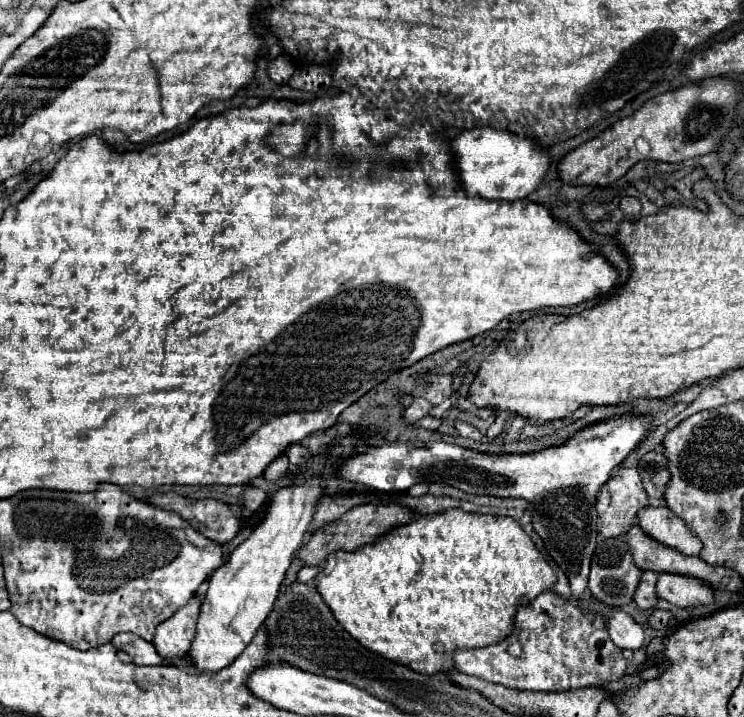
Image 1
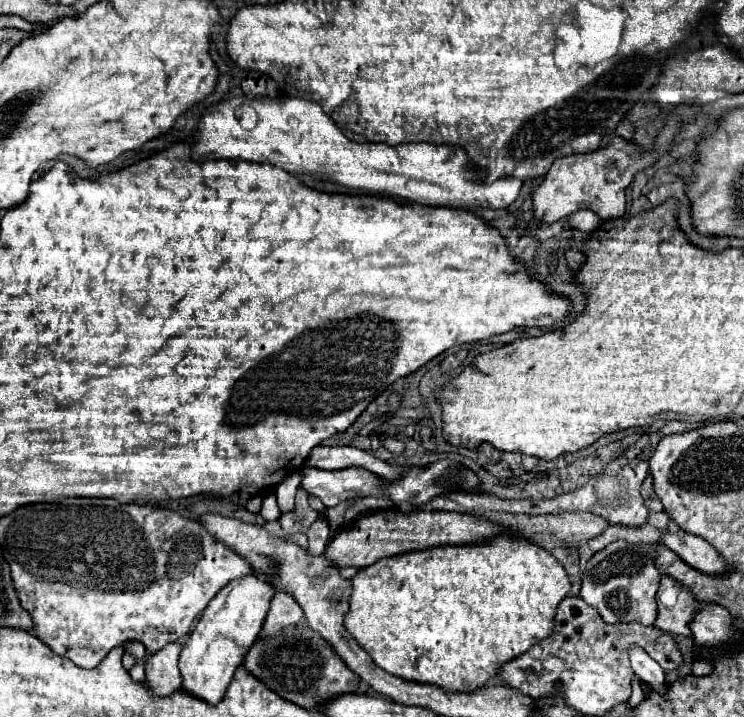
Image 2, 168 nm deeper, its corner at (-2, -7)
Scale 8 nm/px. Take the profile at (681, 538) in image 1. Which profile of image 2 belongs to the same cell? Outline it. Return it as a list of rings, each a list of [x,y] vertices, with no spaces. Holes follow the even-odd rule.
[[[663,531],[659,537],[659,543],[669,547],[671,551],[675,551],[687,565],[691,565],[703,573],[719,575],[719,573],[727,571],[721,555],[703,537],[691,535],[687,531],[677,531],[677,533]]]

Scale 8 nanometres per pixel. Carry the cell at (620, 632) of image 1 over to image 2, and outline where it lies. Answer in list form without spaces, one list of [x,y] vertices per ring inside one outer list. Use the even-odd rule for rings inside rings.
[[[635,645],[627,653],[629,653],[629,661],[631,661],[631,667],[633,667],[635,675],[639,675],[639,679],[645,681],[647,685],[651,685],[653,689],[663,691],[667,681],[665,681],[661,665],[655,659],[651,659],[645,649],[639,649]]]

